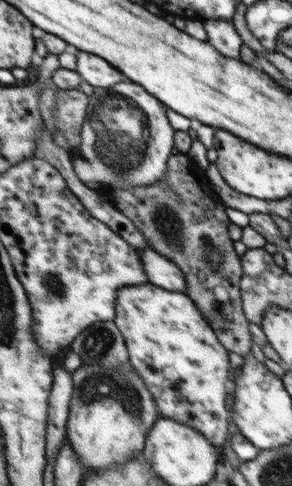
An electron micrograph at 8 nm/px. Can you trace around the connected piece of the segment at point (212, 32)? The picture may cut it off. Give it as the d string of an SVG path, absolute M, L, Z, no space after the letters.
M213 20L203 21L204 29L207 34L207 42L215 46L221 54L239 59L241 48L244 45L239 37L232 20Z

